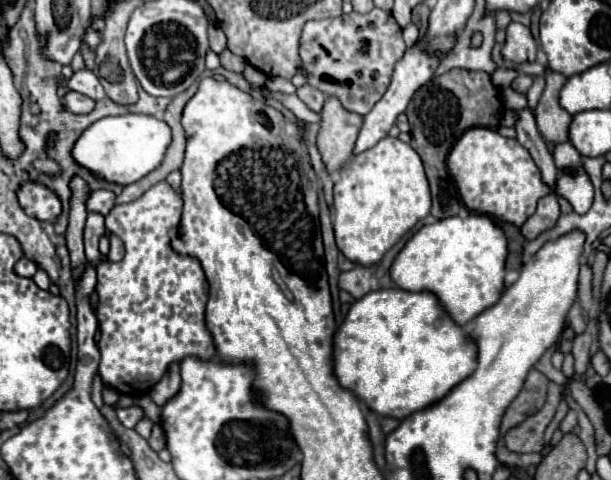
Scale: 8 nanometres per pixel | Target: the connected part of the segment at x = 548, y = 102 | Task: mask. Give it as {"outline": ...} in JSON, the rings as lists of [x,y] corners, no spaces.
{"outline":[[[546,71],[546,89],[538,101],[536,107],[536,123],[538,131],[546,139],[546,143],[562,143],[568,141],[568,129],[572,115],[568,111],[562,111],[558,103],[558,91],[564,87],[566,77],[556,71]]]}

